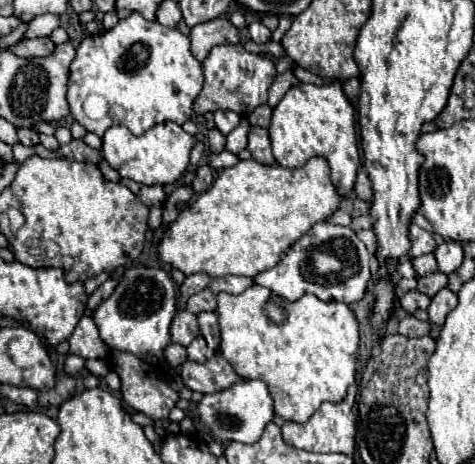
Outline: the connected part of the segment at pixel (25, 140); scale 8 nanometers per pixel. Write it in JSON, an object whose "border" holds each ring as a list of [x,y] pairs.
{"border":[[[19,128],[17,134],[19,134],[19,142],[25,144],[25,146],[37,146],[37,144],[39,144],[39,134],[37,134],[35,130]]]}

